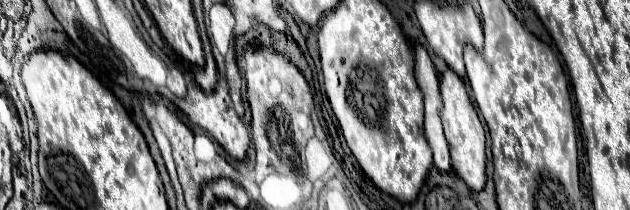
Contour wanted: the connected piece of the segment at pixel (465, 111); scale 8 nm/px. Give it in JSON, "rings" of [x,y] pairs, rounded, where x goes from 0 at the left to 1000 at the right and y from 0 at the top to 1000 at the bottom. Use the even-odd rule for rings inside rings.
{"rings":[[[708,329],[698,376],[698,443],[705,481],[702,519],[702,595],[705,633],[714,690],[714,748],[717,748],[717,814],[743,881],[746,910],[765,910],[771,871],[771,633],[768,605],[756,548],[756,519],[740,443],[740,414],[733,376]]]}

